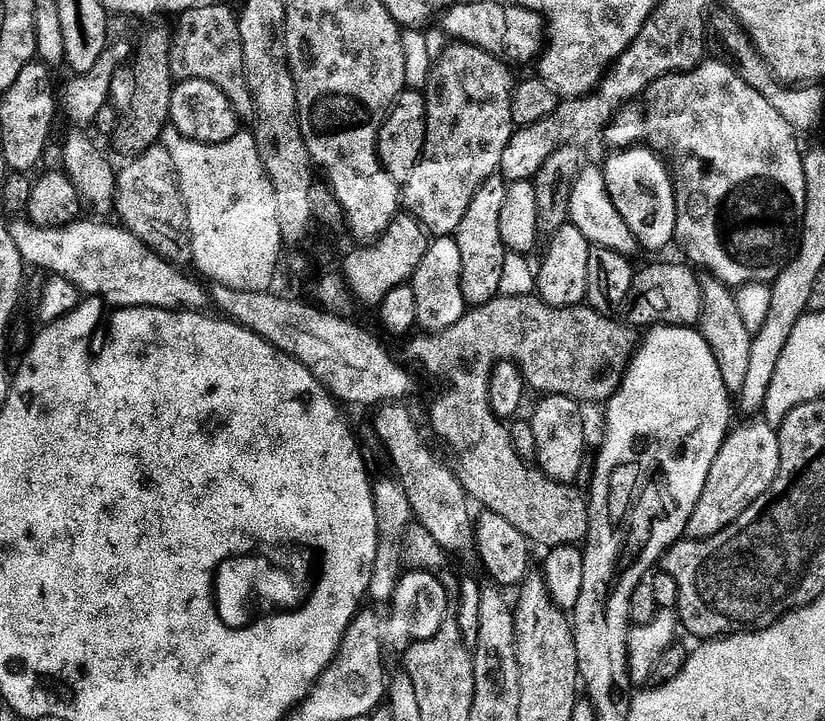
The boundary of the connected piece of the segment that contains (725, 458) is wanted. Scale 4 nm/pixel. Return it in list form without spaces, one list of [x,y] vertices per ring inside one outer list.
[[[748,422],[745,428],[740,428],[737,432],[735,429],[718,450],[718,458],[714,458],[714,466],[710,466],[710,478],[706,478],[702,498],[698,498],[698,502],[694,506],[694,514],[690,514],[688,534],[691,539],[708,540],[713,534],[733,524],[755,500],[762,498],[762,494],[766,494],[766,490],[770,490],[774,478],[779,474],[780,437],[777,429],[763,422],[752,423],[756,422]]]

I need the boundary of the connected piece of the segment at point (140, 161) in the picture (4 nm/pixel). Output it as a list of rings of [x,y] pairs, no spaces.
[[[162,146],[146,150],[146,154],[127,161],[116,178],[115,215],[119,223],[163,259],[175,266],[192,264],[192,236],[188,232],[188,211],[176,183],[172,159]]]

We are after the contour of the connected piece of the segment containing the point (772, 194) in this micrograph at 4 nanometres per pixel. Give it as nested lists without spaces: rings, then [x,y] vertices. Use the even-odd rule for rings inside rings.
[[[708,58],[696,65],[695,68],[663,76],[661,80],[655,80],[645,88],[642,99],[639,101],[640,108],[636,102],[624,104],[609,120],[607,127],[602,133],[602,140],[612,147],[612,150],[623,150],[634,148],[640,145],[656,153],[664,161],[672,178],[672,189],[676,192],[676,234],[675,243],[681,244],[688,251],[688,256],[693,260],[691,263],[697,269],[705,268],[703,271],[720,280],[729,286],[739,286],[742,284],[754,284],[759,282],[771,282],[776,279],[778,273],[787,266],[788,261],[794,255],[794,241],[798,236],[798,225],[801,223],[796,218],[796,210],[807,201],[806,182],[804,174],[804,156],[800,148],[796,145],[797,133],[788,125],[786,118],[754,90],[754,86],[746,86],[742,78],[726,63],[716,58]]]

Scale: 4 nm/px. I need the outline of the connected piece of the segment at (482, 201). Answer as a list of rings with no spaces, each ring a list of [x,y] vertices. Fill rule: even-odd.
[[[489,182],[476,191],[474,202],[470,202],[470,210],[466,210],[466,218],[462,218],[454,234],[458,254],[462,254],[460,286],[464,303],[468,306],[488,304],[500,295],[502,262],[506,249],[502,242],[502,230],[498,230],[498,217],[502,214],[502,202],[506,202],[508,189],[503,183],[496,183]]]

